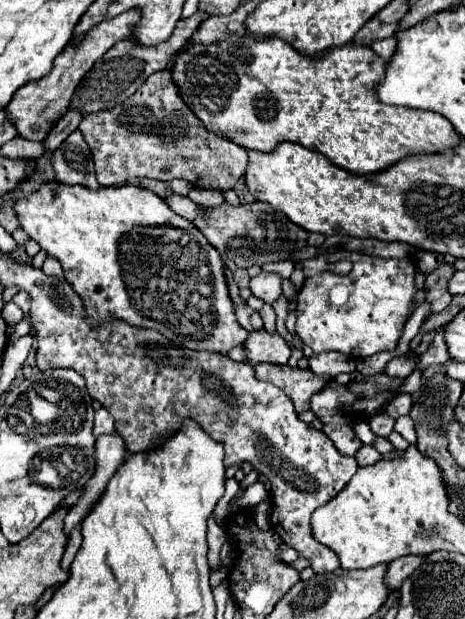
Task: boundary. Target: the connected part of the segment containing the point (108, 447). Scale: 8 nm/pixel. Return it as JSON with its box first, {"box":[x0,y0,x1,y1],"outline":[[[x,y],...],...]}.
{"box":[65,433,125,533],"outline":[[[117,433],[115,435],[99,435],[95,455],[97,455],[95,475],[87,481],[87,487],[85,487],[85,493],[83,493],[81,501],[69,509],[69,513],[65,517],[65,533],[69,533],[87,515],[89,507],[97,501],[97,497],[107,487],[109,479],[121,467],[123,455],[125,455],[123,439]]]}

